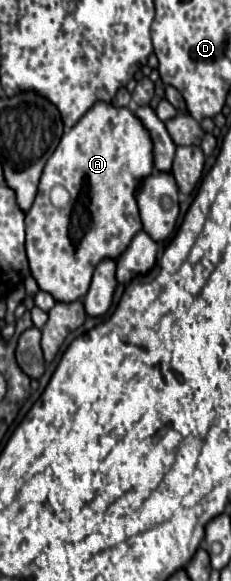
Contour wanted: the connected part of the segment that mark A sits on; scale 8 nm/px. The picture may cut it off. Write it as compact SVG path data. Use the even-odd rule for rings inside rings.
M96 103L70 131L64 133L60 145L48 159L36 201L26 213L26 255L32 277L42 291L48 291L56 301L70 303L82 299L88 293L94 267L102 259L116 259L130 245L132 237L142 231L134 189L140 179L152 173L152 141L148 131L140 125L136 115L126 107L114 107L112 103ZM54 185L64 185L70 191L70 205L66 209L52 207L48 193Z

